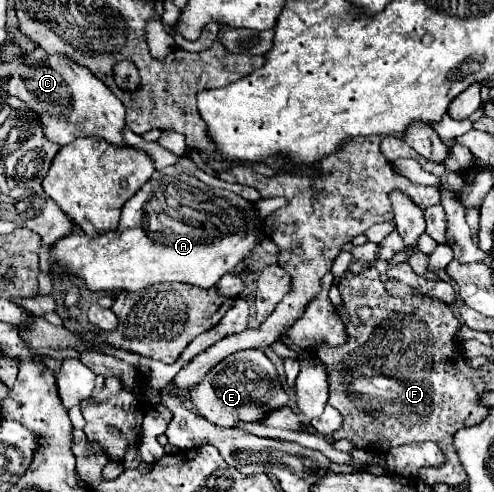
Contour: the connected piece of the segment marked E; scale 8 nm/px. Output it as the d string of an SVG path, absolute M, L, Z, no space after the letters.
M241 350L221 360L203 378L203 382L191 390L191 398L203 418L217 426L233 426L235 420L261 422L267 412L287 406L289 402L287 394L281 388L275 366L263 354L263 350Z

